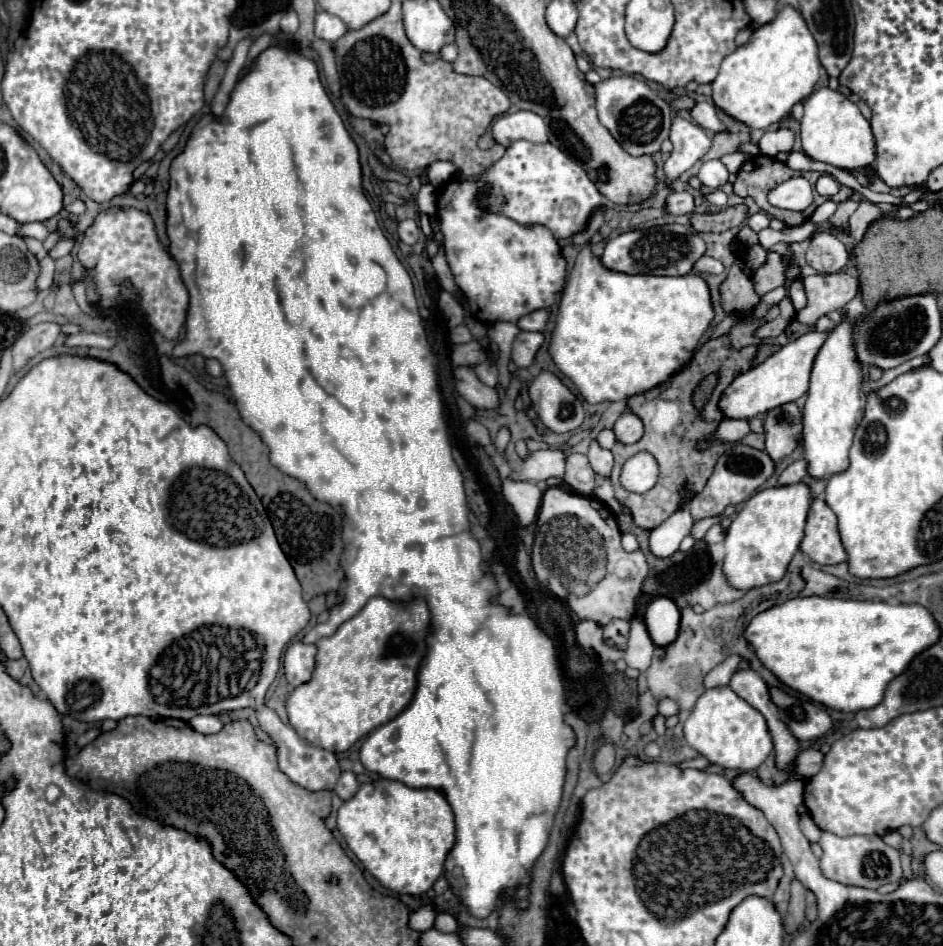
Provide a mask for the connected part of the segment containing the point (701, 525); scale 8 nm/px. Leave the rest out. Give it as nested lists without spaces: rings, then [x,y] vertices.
[[[713,517],[713,519],[701,519],[701,521],[697,521],[695,525],[693,525],[693,537],[695,539],[701,539],[703,535],[705,535],[705,531],[711,527],[711,525],[715,525],[715,523],[719,523],[723,517]]]

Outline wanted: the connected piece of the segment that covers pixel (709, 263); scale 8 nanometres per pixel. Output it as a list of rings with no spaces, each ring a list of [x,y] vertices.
[[[703,255],[697,263],[695,263],[695,267],[693,267],[693,273],[723,273],[723,263],[721,261],[717,261],[717,259],[711,259],[711,257],[707,257],[707,255]]]

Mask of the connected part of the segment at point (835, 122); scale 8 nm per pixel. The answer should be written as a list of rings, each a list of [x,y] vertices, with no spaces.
[[[821,87],[803,101],[801,117],[801,143],[803,151],[821,163],[839,169],[859,169],[875,161],[875,141],[869,121],[863,117],[859,107],[839,91]]]

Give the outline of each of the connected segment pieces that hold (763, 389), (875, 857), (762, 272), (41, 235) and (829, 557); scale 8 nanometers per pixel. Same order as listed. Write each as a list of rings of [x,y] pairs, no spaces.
[[[833,329],[827,331],[809,331],[805,335],[801,335],[795,341],[789,341],[787,345],[783,345],[777,353],[773,353],[767,361],[763,361],[761,365],[751,367],[747,373],[741,373],[723,393],[723,399],[719,403],[721,411],[725,413],[727,419],[751,419],[757,413],[767,413],[779,405],[785,405],[789,401],[799,399],[801,395],[807,393],[809,387],[809,375],[815,363],[815,357],[821,349],[821,345],[825,343],[825,339],[829,337]]]
[[[823,831],[819,845],[823,849],[823,855],[819,859],[819,867],[827,879],[839,881],[843,885],[865,887],[865,889],[879,889],[881,885],[899,883],[903,879],[901,853],[897,849],[889,847],[881,837],[875,837],[875,835],[839,837],[835,833]]]
[[[769,253],[769,261],[753,275],[755,293],[759,297],[763,297],[767,291],[771,291],[771,289],[775,289],[775,287],[785,283],[783,273],[785,273],[787,263],[789,263],[789,257],[777,255],[777,253]]]
[[[23,223],[23,225],[19,225],[17,235],[19,237],[35,237],[35,239],[43,241],[49,235],[49,231],[45,229],[43,223]]]
[[[815,499],[809,507],[801,551],[819,565],[837,565],[847,559],[835,513],[823,499]]]

